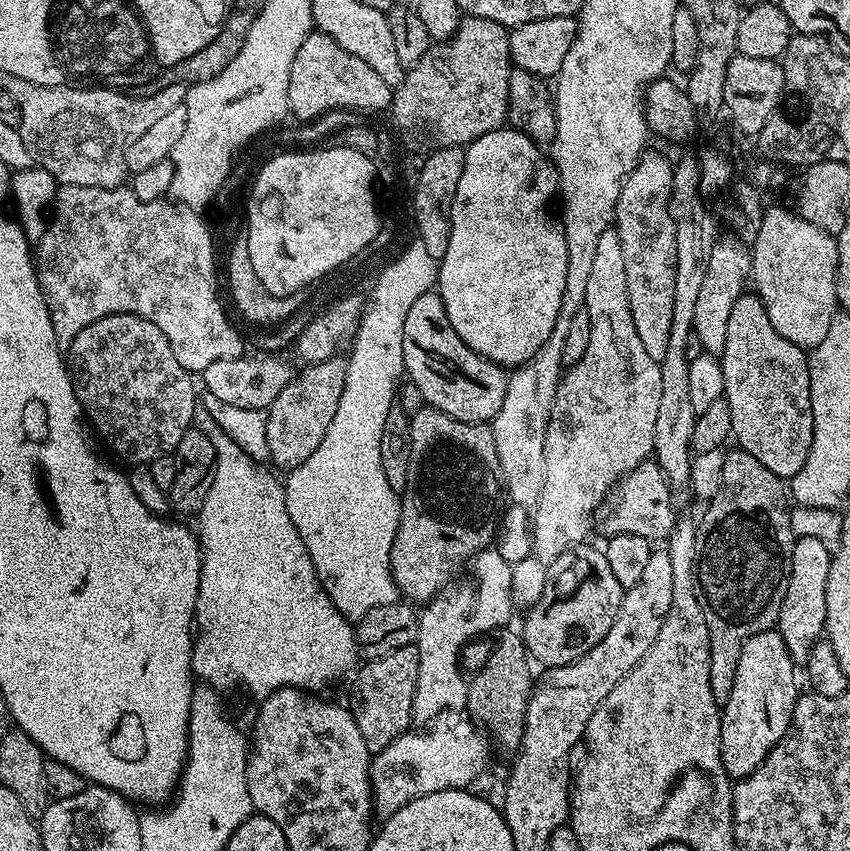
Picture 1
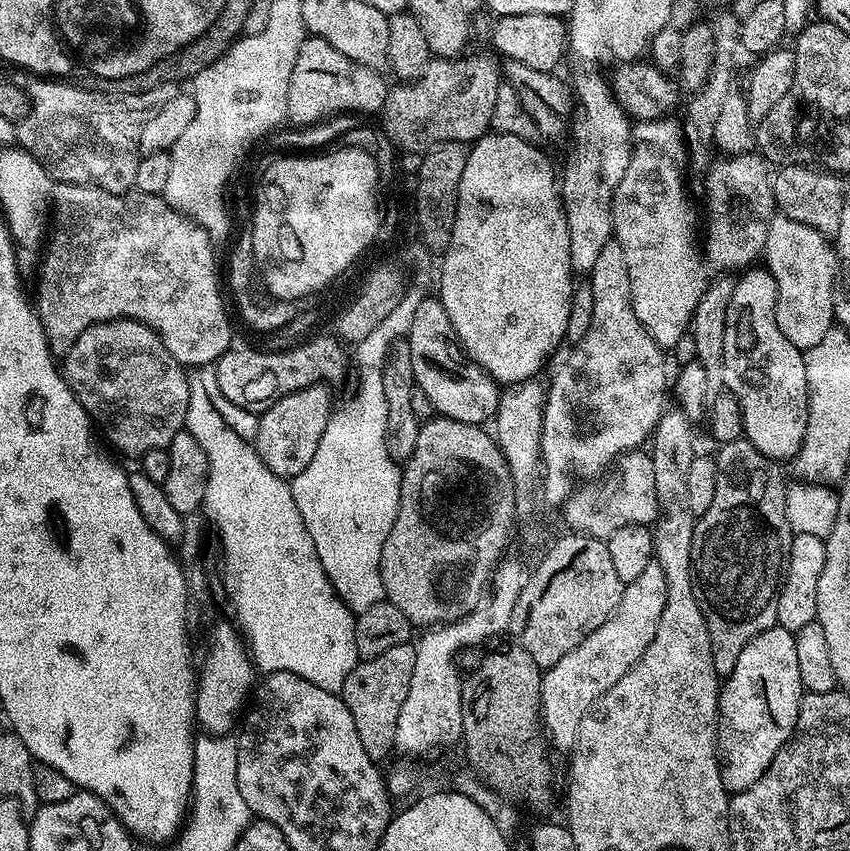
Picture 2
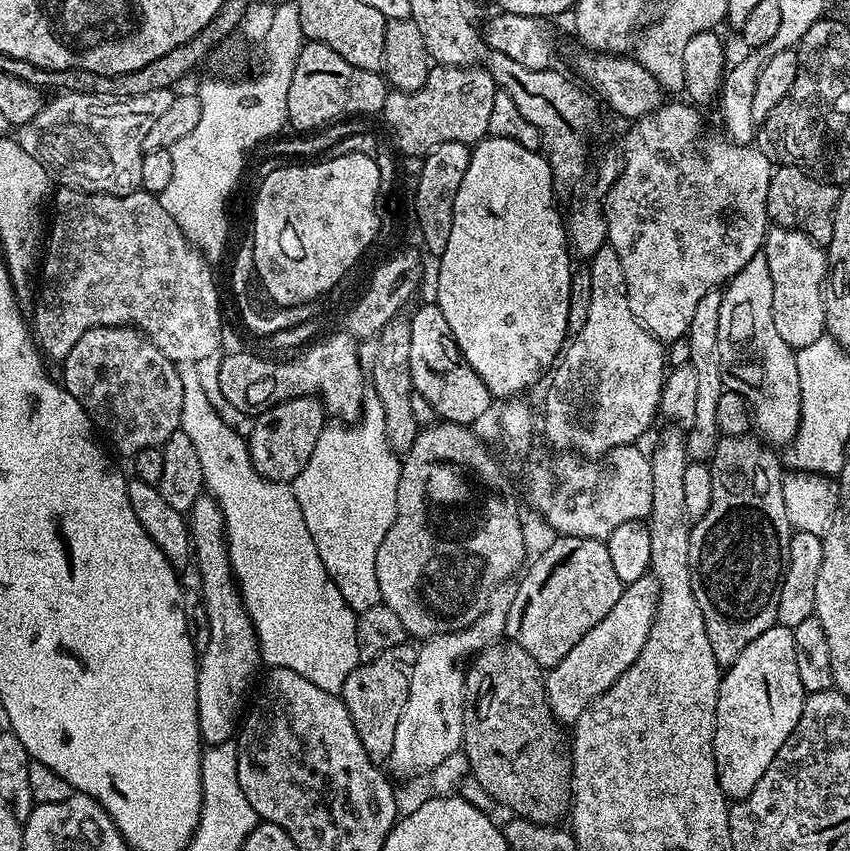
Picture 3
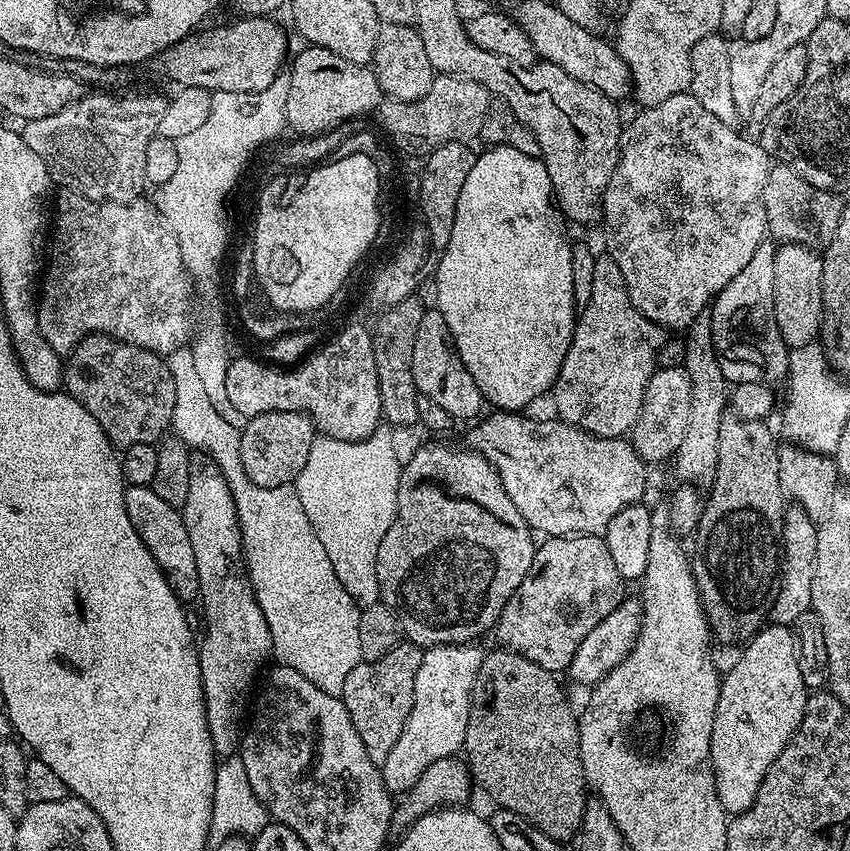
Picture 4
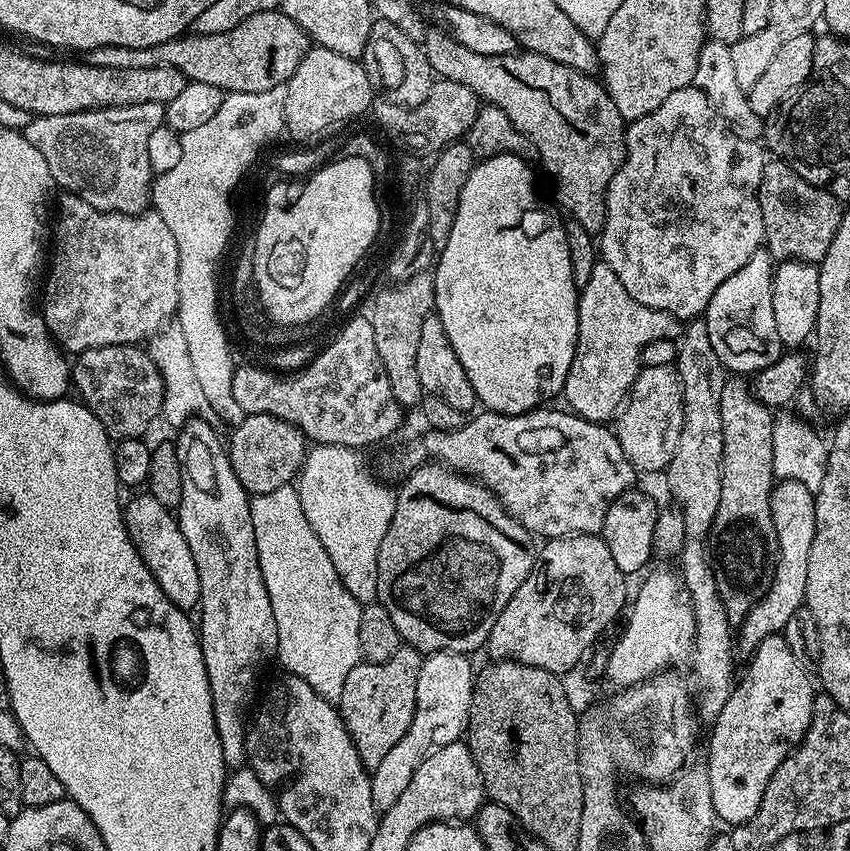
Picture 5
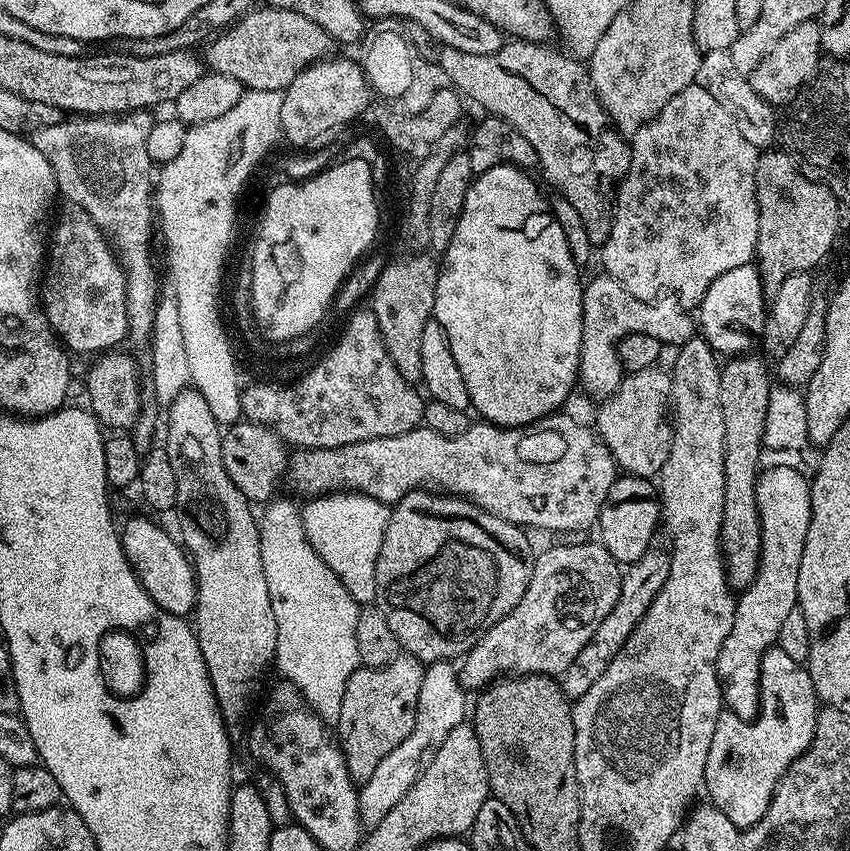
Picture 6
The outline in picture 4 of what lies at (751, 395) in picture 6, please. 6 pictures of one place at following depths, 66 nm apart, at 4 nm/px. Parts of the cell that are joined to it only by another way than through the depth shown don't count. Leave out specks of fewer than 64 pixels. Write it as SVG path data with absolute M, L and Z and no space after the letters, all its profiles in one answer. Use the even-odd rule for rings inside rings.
M735 414L725 415L720 421L718 466L710 485L712 497L707 497L704 513L691 541L692 573L700 591L704 616L708 619L711 635L724 644L743 646L765 627L780 586L786 496L780 491L778 482L781 445L776 444L776 436L768 426L765 421L741 420Z

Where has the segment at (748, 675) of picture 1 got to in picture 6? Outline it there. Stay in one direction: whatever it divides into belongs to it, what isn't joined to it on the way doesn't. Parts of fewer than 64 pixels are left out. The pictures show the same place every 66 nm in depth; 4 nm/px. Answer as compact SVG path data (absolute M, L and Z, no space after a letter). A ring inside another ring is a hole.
M773 646L764 653L760 667L760 714L754 720L743 720L733 712L721 711L718 722L714 726L714 738L710 742L710 750L704 767L703 787L708 788L707 799L734 826L741 830L754 826L766 814L772 801L774 790L782 778L782 774L795 760L812 745L816 733L816 713L818 701L814 682L810 678L805 665L794 662L781 648Z

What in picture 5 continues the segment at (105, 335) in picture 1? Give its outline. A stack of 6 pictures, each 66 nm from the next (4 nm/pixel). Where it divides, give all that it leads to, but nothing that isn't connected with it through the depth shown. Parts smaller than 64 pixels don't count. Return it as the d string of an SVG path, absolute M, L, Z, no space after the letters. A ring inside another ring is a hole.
M115 344L79 353L73 361L70 378L77 388L81 403L102 423L115 441L143 437L164 404L161 374L145 349L137 345Z

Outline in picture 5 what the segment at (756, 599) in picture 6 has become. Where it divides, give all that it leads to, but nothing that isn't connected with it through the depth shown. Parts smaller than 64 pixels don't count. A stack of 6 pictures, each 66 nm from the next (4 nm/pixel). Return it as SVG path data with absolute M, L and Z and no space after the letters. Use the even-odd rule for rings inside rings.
M793 480L779 481L772 489L770 498L770 514L774 518L774 530L778 534L778 550L780 555L776 557L776 573L772 579L772 585L768 587L768 593L760 599L750 610L744 623L738 628L738 648L744 654L750 654L756 649L757 644L768 636L783 633L786 622L790 622L794 610L805 607L804 595L806 594L806 562L810 562L810 546L814 542L816 533L816 498L806 486Z

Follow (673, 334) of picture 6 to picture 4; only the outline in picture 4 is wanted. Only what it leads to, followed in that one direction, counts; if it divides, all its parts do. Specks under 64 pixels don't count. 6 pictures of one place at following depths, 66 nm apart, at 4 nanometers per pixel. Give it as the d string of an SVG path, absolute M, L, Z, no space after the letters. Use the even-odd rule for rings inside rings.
M607 254L597 255L590 302L586 302L579 313L568 353L562 362L562 370L550 389L550 397L556 403L555 415L564 423L573 424L575 428L580 428L591 436L627 437L640 413L646 386L658 367L656 354L665 339L665 329L653 320L647 320L628 299L626 282L622 278L622 270L618 270L618 262L614 262Z

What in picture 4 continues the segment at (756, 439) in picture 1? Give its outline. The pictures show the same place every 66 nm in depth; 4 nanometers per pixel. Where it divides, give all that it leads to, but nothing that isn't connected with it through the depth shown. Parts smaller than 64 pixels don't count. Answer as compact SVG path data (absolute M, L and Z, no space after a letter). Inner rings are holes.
M764 239L754 250L750 262L730 278L730 282L724 287L710 305L712 317L712 337L716 347L716 355L720 357L722 374L725 380L733 385L756 382L761 386L769 383L768 376L772 380L783 381L788 374L789 347L778 330L778 322L774 314L774 262L776 261L777 245L771 239Z

